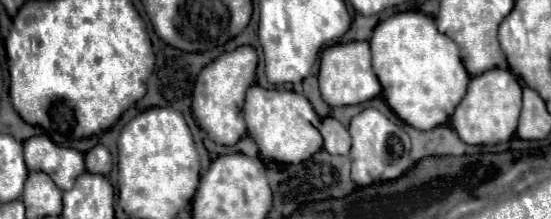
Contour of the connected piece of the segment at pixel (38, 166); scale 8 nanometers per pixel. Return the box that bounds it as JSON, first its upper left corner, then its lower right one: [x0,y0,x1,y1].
[24,136,84,190]

